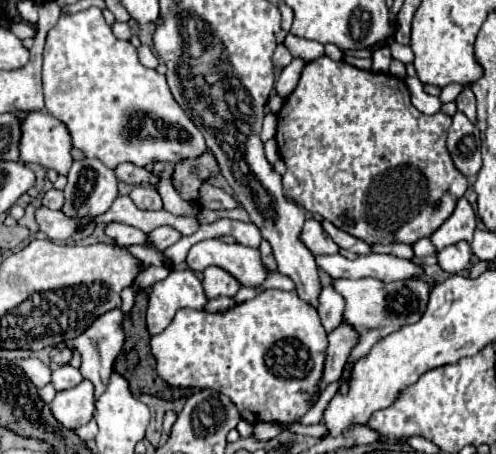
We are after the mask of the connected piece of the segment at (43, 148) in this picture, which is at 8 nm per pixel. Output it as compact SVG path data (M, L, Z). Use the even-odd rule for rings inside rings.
M45 109L21 117L19 159L23 163L37 163L45 169L55 169L67 175L71 167L71 135L63 123L51 117Z

